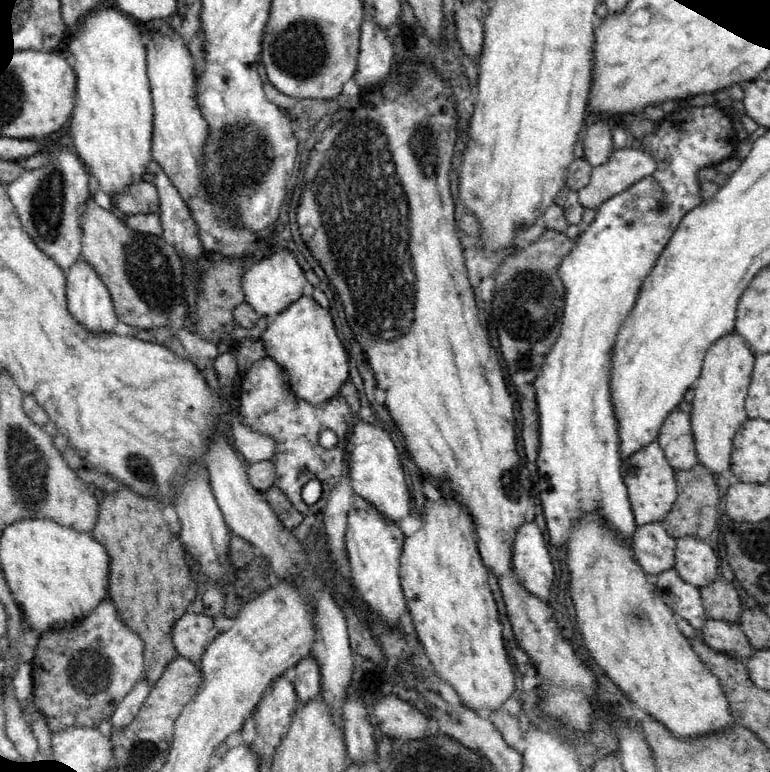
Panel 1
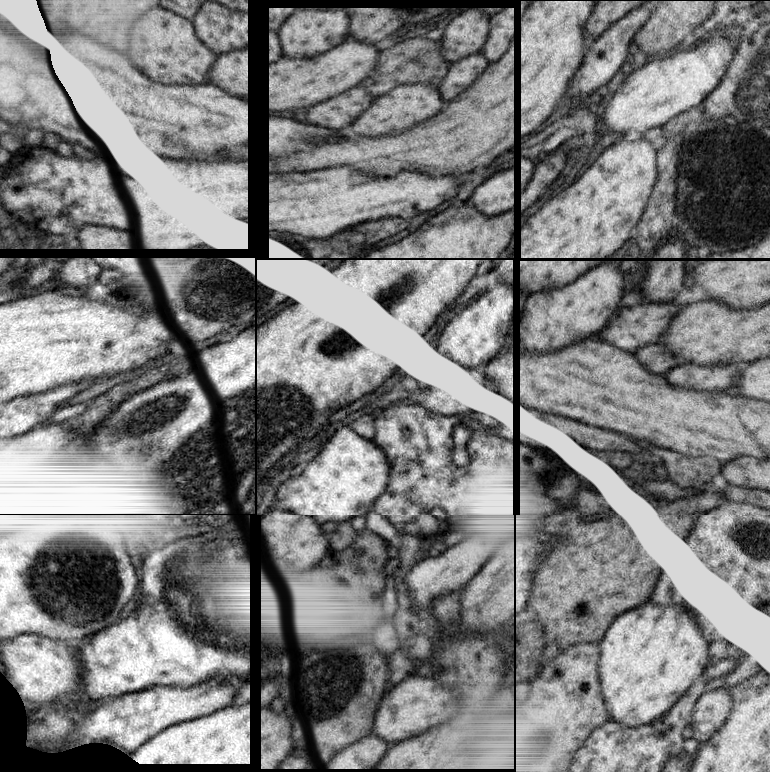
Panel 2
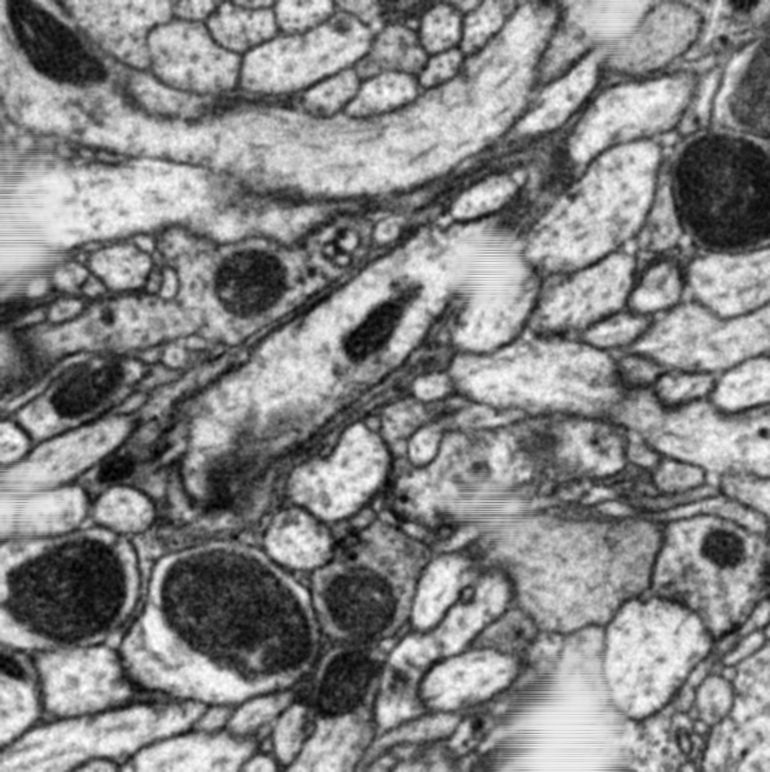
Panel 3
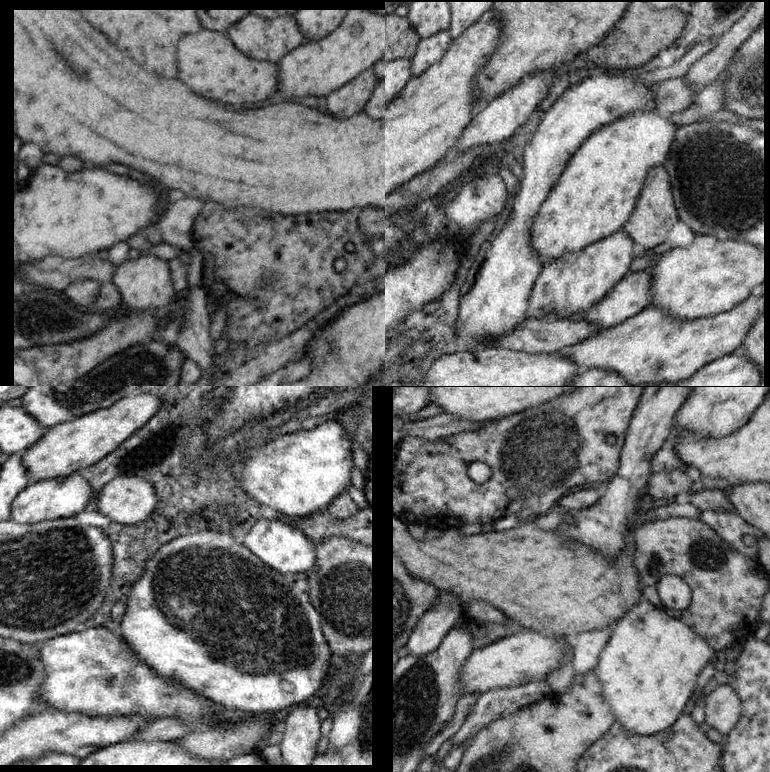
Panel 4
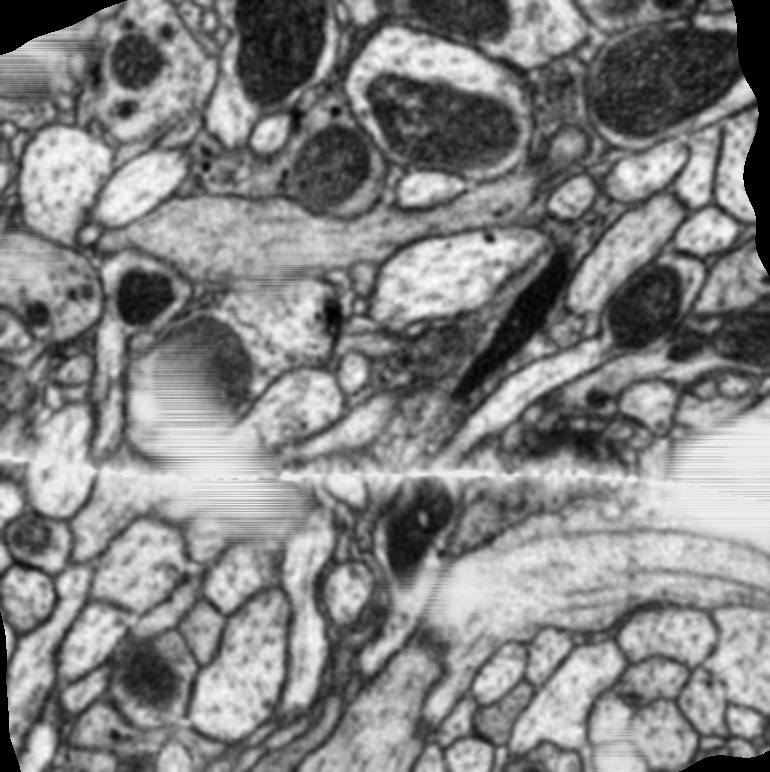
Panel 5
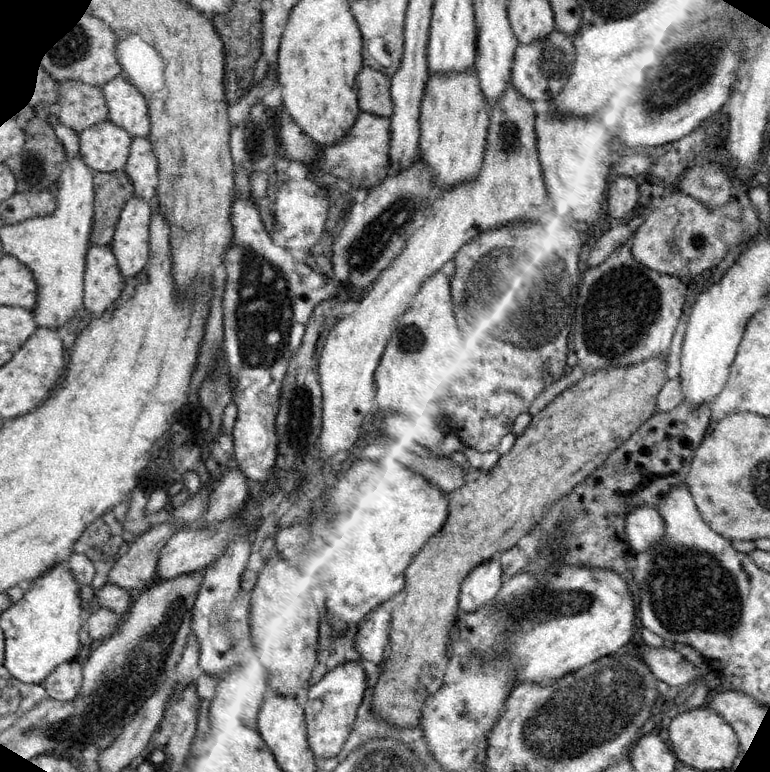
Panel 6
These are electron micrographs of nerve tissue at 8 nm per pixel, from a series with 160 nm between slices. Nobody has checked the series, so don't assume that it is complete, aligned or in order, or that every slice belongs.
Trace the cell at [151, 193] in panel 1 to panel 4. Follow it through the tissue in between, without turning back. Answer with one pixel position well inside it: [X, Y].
[301, 739]

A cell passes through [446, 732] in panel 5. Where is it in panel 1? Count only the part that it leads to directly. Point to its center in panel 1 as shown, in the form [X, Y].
[654, 549]

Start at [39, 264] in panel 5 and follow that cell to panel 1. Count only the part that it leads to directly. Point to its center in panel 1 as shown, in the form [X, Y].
[81, 674]

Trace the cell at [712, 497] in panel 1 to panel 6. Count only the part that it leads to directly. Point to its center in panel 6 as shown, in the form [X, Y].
[112, 190]

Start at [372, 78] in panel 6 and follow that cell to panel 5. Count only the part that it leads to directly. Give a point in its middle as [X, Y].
[200, 630]

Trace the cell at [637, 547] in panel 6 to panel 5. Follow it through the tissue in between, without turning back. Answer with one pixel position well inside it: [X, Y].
[269, 135]

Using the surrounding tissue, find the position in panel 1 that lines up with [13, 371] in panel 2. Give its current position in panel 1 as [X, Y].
[520, 55]

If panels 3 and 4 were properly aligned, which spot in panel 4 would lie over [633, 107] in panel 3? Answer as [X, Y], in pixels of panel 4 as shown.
[623, 91]

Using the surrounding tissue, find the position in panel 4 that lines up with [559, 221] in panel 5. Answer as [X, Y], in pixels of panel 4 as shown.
[158, 479]

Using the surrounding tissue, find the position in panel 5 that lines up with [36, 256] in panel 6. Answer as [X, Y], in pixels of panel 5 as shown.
[579, 719]

